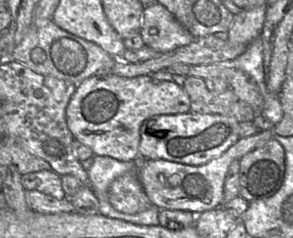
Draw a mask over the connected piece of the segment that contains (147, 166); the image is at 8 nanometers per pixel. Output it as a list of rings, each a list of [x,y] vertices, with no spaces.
[[[261,130],[255,135],[240,138],[218,158],[200,165],[186,165],[166,160],[143,160],[137,169],[142,187],[152,205],[160,210],[179,210],[200,215],[221,207],[224,197],[224,182],[230,164],[248,152],[262,146],[272,138],[272,130]]]

